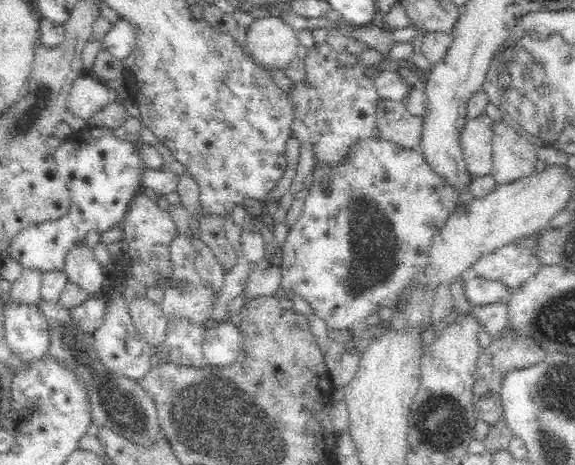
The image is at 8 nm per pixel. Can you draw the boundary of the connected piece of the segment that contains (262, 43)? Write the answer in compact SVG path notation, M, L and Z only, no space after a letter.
M262 17L247 27L247 47L249 51L262 64L270 69L283 70L292 60L297 57L300 42L297 38L297 31L278 17Z

